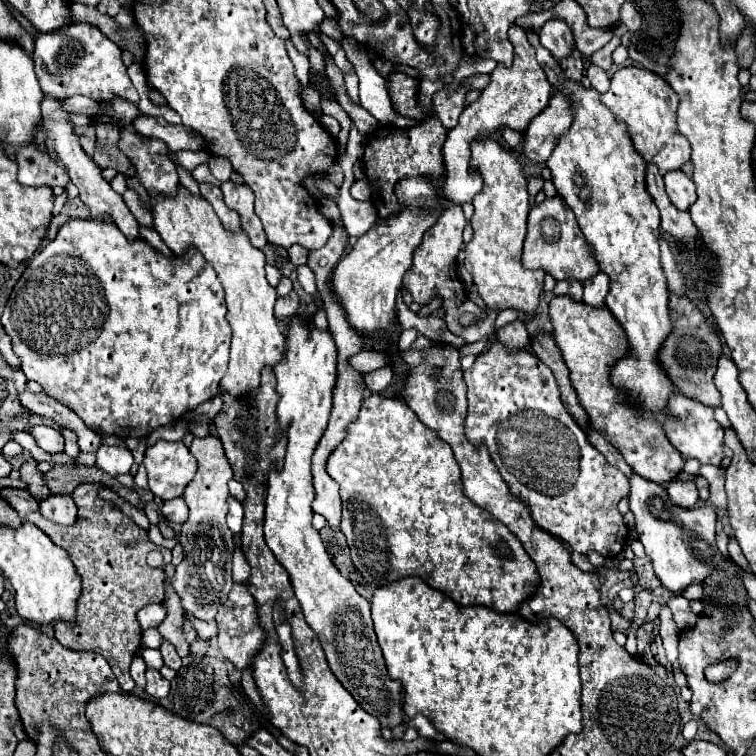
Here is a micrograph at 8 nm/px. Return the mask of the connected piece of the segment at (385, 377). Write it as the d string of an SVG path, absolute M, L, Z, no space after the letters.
M383 367L365 373L363 378L368 389L372 392L381 392L391 383L393 371L390 367Z

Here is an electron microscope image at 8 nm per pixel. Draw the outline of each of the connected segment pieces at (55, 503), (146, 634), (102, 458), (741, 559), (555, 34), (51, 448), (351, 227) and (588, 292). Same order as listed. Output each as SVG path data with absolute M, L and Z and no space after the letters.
M51 495L45 501L39 503L39 511L45 519L69 527L77 521L77 505L73 503L71 497L65 495Z
M150 628L143 632L142 647L159 649L162 643L162 636L156 628Z
M103 445L97 451L97 467L101 471L105 471L107 475L111 475L111 477L129 473L131 465L133 465L133 455L125 447L107 447L107 445Z
M735 539L729 541L729 559L733 559L733 563L737 563L739 567L743 567L745 571L751 573L751 569L749 569L749 561L745 559L745 555L743 555L743 551L739 549L739 545L737 545Z
M559 19L547 21L539 31L539 39L541 39L541 45L545 49L549 49L557 61L571 57L571 53L575 49L575 39L573 39L569 25Z
M33 425L33 429L27 429L27 433L37 441L37 445L47 453L61 453L63 451L63 435L47 425Z
M347 183L339 187L339 197L333 197L335 203L341 209L343 215L343 225L351 237L361 237L371 229L371 225L377 219L375 205L371 201L357 201L351 197Z
M597 273L595 277L591 277L589 281L583 283L585 285L585 293L583 293L583 301L587 305L605 305L605 297L607 297L607 291L609 291L609 277L605 273Z

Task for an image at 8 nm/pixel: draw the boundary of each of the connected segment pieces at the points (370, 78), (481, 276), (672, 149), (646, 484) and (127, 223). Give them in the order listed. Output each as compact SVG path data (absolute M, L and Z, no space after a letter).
M345 37L341 41L341 47L347 53L347 59L355 65L355 73L359 77L359 97L361 97L361 105L379 121L385 125L395 125L399 128L413 127L420 123L414 119L401 117L399 113L393 111L391 107L391 99L387 95L385 89L385 81L383 77L375 71L375 67L371 65L365 49L351 37Z
M477 139L473 141L471 151L471 169L481 173L485 187L473 199L475 215L471 217L471 227L475 233L465 245L465 269L471 273L473 285L489 309L515 309L523 315L535 315L543 293L545 271L529 271L521 263L529 215L527 179L523 177L521 165L515 157L511 157L511 153L507 153L499 143L491 139Z
M621 67L611 77L609 91L601 95L601 103L615 113L619 123L627 125L627 133L637 153L645 161L653 161L659 167L661 175L673 169L681 169L681 165L689 161L689 141L675 131L677 95L661 75L651 73L643 67Z
M633 473L629 481L629 505L635 515L639 541L643 543L647 557L653 561L657 579L671 595L681 595L689 585L703 583L711 571L717 569L717 565L727 563L715 543L717 513L711 505L703 505L699 509L681 509L669 499L661 485L647 481L637 473Z
M43 95L43 101L41 101L43 125L45 125L47 147L49 147L49 151L51 151L51 157L53 157L55 161L61 161L63 167L67 169L67 175L69 175L71 183L77 185L79 197L81 197L81 201L85 203L85 207L87 207L91 219L109 219L109 221L113 221L113 223L119 227L119 231L121 231L129 241L141 239L139 223L137 223L137 219L133 217L133 213L129 211L129 207L125 205L123 195L119 195L119 193L113 191L111 183L101 175L103 169L83 151L83 147L81 147L81 143L79 143L79 135L75 133L75 125L71 123L73 113L71 113L71 111L65 111L63 103L65 103L65 99L49 97L49 95Z

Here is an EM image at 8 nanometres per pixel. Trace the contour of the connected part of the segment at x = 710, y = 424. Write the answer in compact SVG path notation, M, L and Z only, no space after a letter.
M677 393L669 399L669 413L679 417L679 423L669 421L663 425L663 429L665 429L667 439L673 443L673 447L681 453L681 457L683 459L697 459L699 463L705 463L705 465L719 465L723 459L723 453L721 453L723 427L715 421L713 409Z

